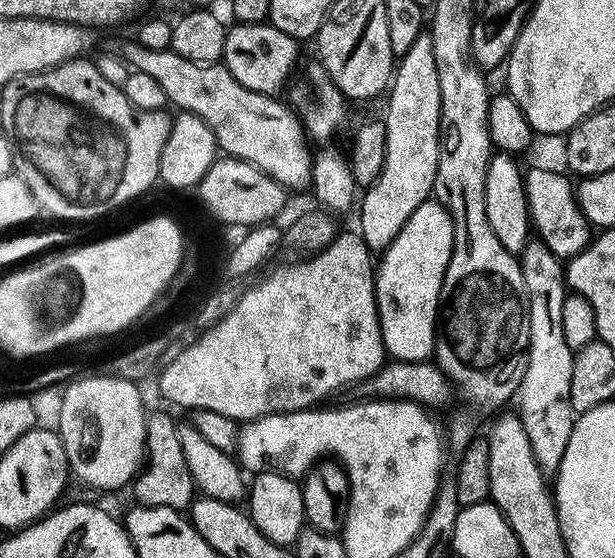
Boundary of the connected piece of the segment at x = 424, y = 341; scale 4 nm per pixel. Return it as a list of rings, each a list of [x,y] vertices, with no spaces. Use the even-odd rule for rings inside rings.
[[[430,200],[419,204],[411,212],[411,220],[403,224],[399,236],[380,255],[375,266],[377,280],[377,311],[383,332],[383,344],[390,359],[411,362],[427,362],[434,357],[437,344],[437,305],[441,295],[443,276],[453,251],[453,225],[451,216],[440,202]]]

